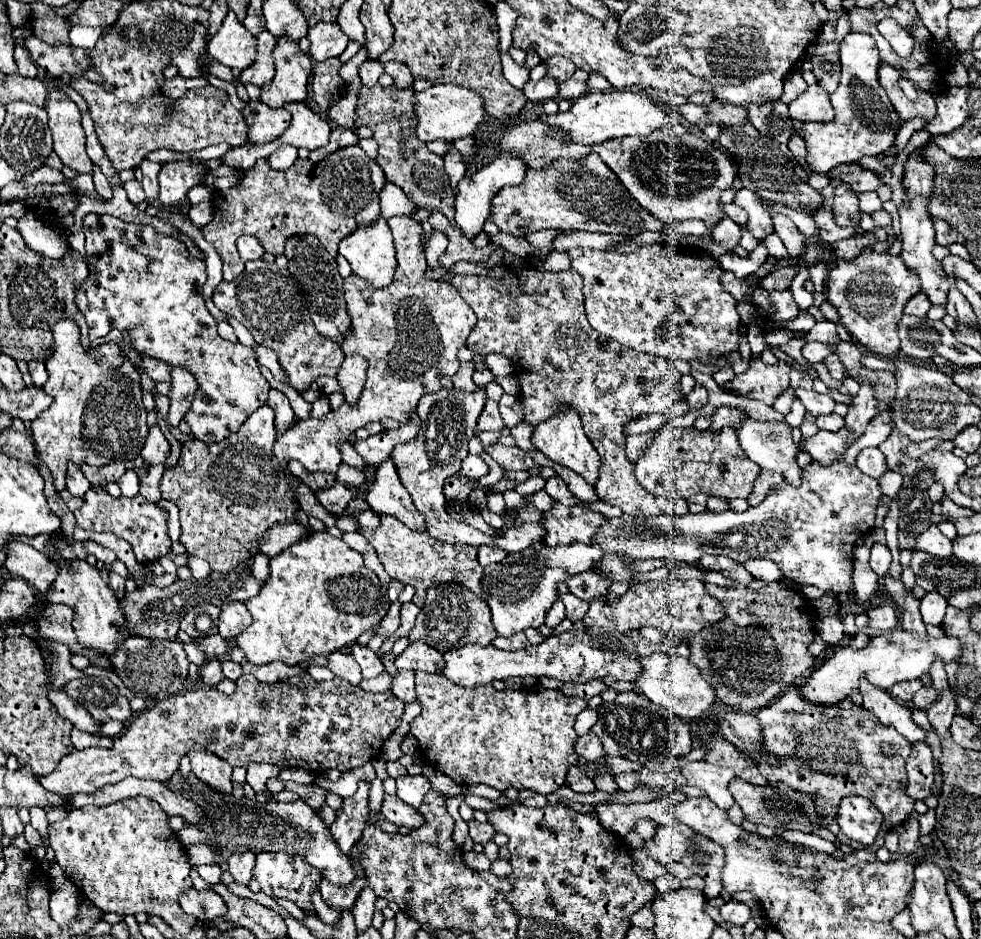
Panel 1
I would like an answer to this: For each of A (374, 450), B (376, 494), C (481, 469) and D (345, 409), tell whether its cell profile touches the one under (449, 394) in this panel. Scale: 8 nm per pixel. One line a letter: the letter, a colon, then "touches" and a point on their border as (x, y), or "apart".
A: touches (411, 439)
B: touches (407, 492)
C: touches (461, 466)
D: touches (429, 393)

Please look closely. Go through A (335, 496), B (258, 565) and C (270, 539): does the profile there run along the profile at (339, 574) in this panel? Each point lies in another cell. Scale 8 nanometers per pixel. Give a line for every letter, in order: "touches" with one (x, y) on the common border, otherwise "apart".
A: apart
B: touches (268, 572)
C: touches (288, 546)

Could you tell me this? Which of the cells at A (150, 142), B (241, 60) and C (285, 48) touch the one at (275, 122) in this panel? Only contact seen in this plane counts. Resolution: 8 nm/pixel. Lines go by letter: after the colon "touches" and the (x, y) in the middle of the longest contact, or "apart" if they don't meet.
A: touches (245, 124)
B: apart
C: touches (270, 106)

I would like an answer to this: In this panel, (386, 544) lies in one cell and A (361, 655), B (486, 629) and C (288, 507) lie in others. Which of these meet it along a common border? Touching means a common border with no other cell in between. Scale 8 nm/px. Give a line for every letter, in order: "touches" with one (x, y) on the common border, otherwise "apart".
A: apart
B: touches (449, 584)
C: apart

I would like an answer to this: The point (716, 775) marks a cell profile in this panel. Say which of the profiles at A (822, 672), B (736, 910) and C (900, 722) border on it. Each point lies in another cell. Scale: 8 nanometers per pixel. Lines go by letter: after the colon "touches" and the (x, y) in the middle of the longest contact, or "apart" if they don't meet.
A: apart
B: apart
C: apart

